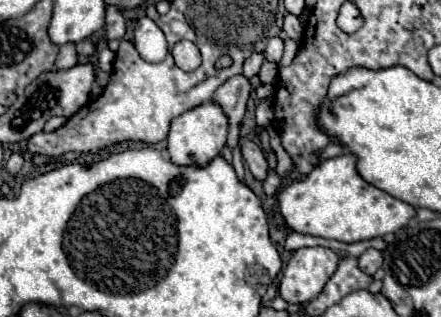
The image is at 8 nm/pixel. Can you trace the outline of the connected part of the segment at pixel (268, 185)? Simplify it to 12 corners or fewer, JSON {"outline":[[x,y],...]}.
{"outline":[[267,169],[263,181],[265,193],[275,195],[281,187],[281,177],[275,169]]}

